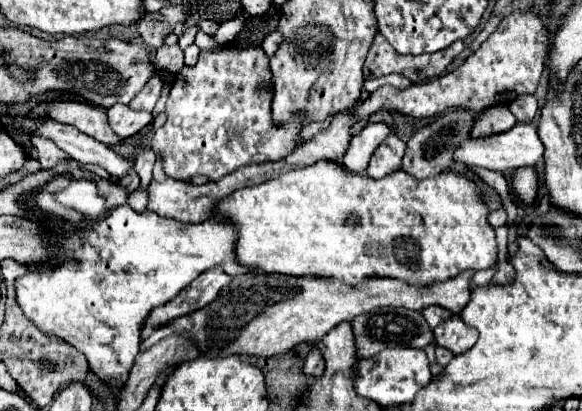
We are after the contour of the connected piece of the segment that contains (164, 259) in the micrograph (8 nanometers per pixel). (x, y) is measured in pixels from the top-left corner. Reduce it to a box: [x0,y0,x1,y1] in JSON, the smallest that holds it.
[16,176,252,386]

